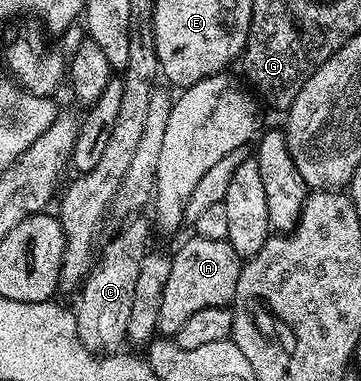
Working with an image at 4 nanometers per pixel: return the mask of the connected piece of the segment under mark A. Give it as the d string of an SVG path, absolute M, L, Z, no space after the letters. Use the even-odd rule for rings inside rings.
M191 236L188 242L181 243L179 251L171 254L169 280L161 292L161 308L157 311L158 333L174 336L177 328L181 328L193 312L201 312L201 308L230 307L235 301L240 265L239 254L226 241Z

